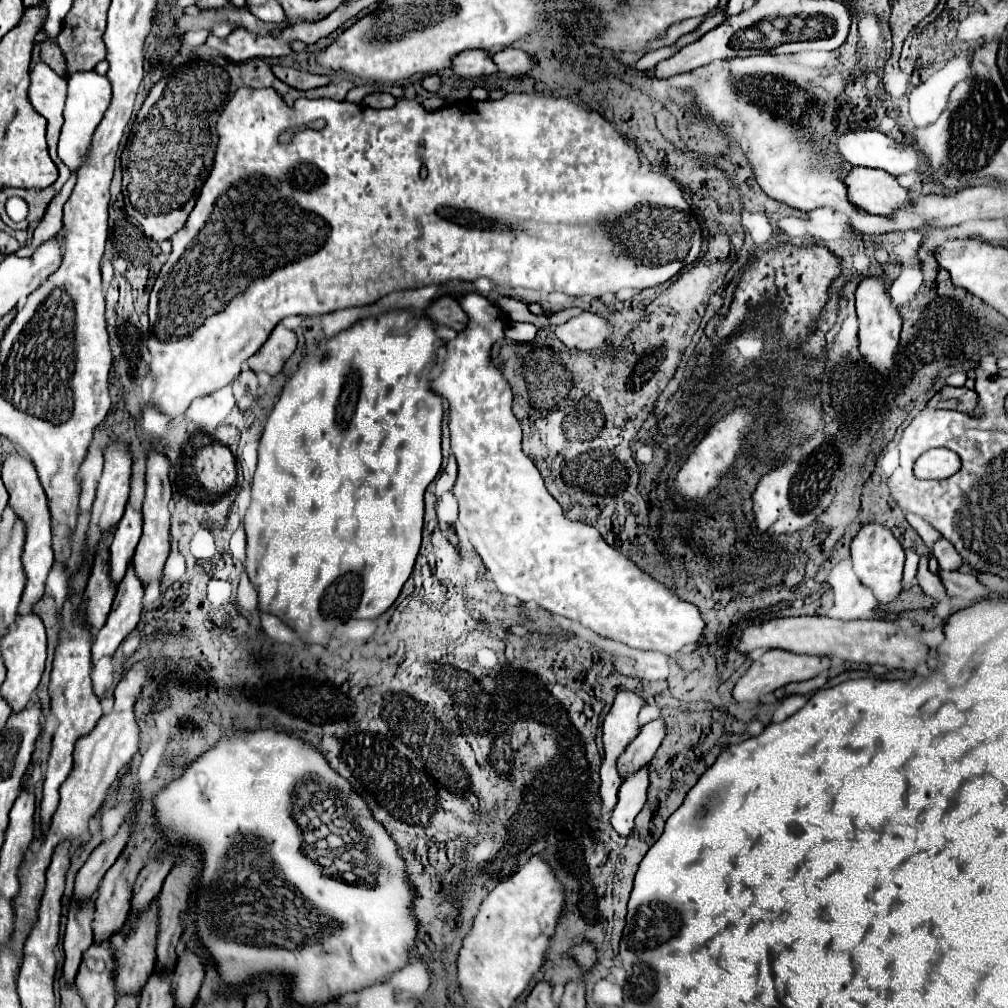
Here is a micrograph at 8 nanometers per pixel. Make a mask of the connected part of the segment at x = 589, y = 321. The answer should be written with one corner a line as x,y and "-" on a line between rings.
583,312
577,318
555,328
555,336
567,346
583,352
601,354
609,344
611,326
597,314

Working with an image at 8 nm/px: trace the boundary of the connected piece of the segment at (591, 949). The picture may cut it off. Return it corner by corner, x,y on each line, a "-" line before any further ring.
579,942
571,948
571,958
579,964
581,970
591,970
593,964
597,962
597,956
595,956
595,946
591,942

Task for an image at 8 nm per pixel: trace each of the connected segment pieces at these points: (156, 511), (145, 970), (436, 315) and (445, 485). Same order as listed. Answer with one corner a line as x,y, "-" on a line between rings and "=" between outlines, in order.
151,452
147,458
147,492
143,504
143,536
133,556
133,568
137,578
147,588
153,580
161,578
167,554
169,554
169,500
171,500
171,484
169,484
169,460
159,452
=
157,902
151,904
151,908
143,914
139,914
133,922
125,924
119,934
111,938
111,952
115,960
115,994
141,994
145,982
149,980
153,966
155,966
155,936
157,936
=
451,296
437,298
429,308
425,308
423,314
441,326
447,326
447,322
449,322
449,328
453,328
455,332
461,332
469,320
467,314
463,312
463,308
459,306
459,302
=
449,460
449,464
445,466
443,474
437,480
437,492
435,494
443,496
445,492
449,492
453,488
453,484
455,484
455,478
457,478
457,466
453,464
453,460

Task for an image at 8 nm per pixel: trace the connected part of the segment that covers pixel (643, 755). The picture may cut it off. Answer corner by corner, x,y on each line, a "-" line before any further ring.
651,720
639,732
639,736
625,748
625,752
617,758
617,770
621,778
637,772
639,768
647,766
657,748
665,738
665,726
661,720

